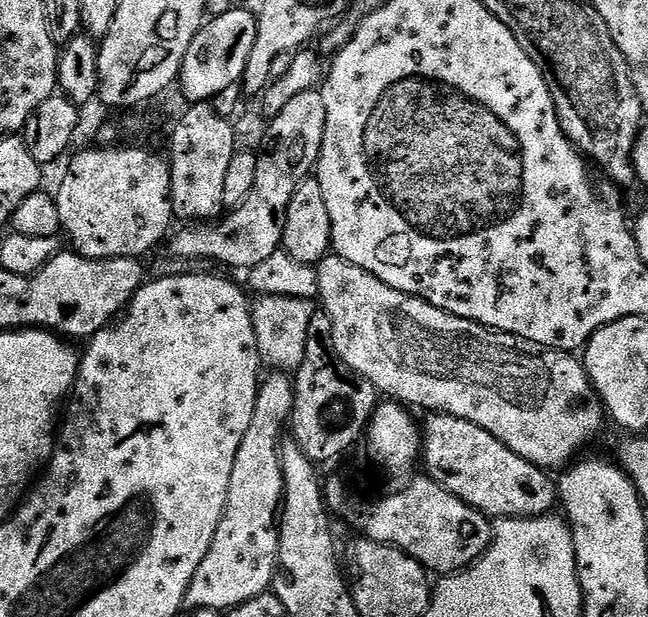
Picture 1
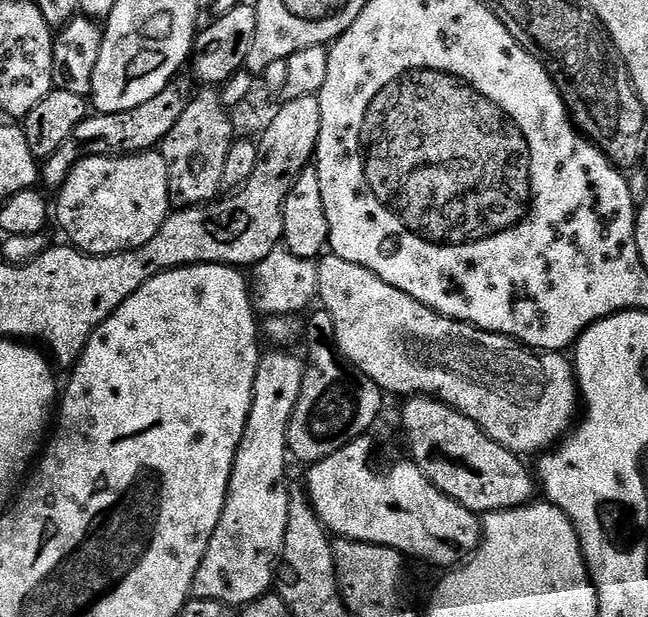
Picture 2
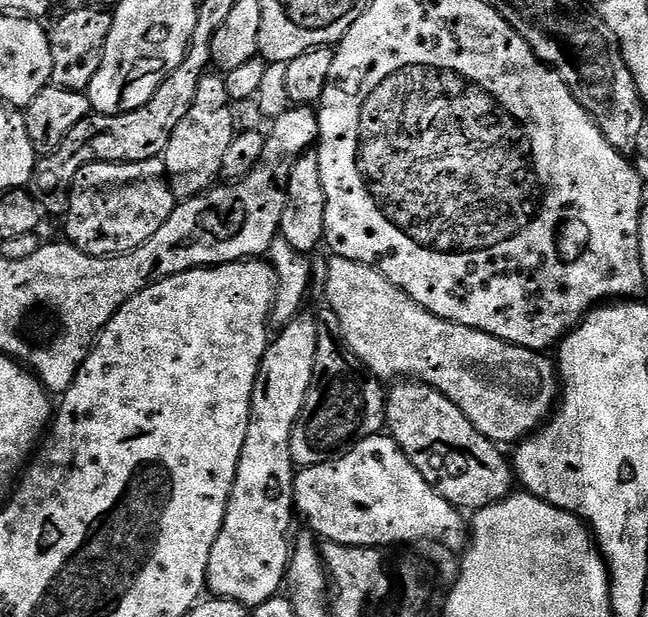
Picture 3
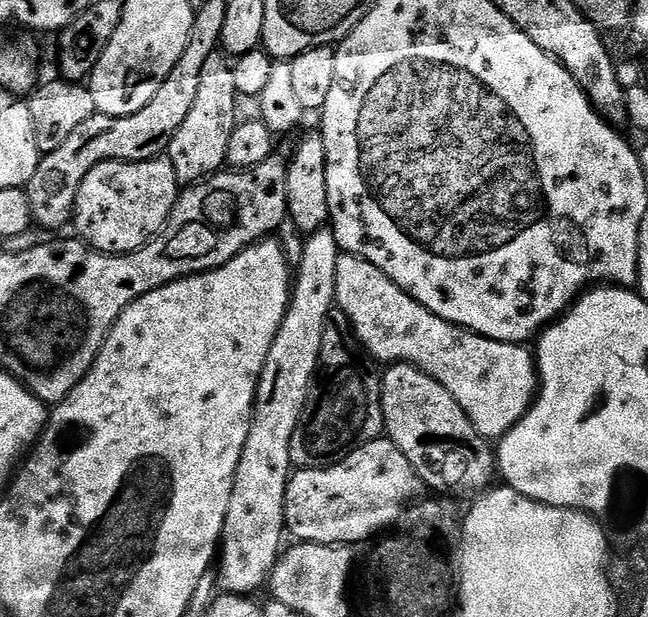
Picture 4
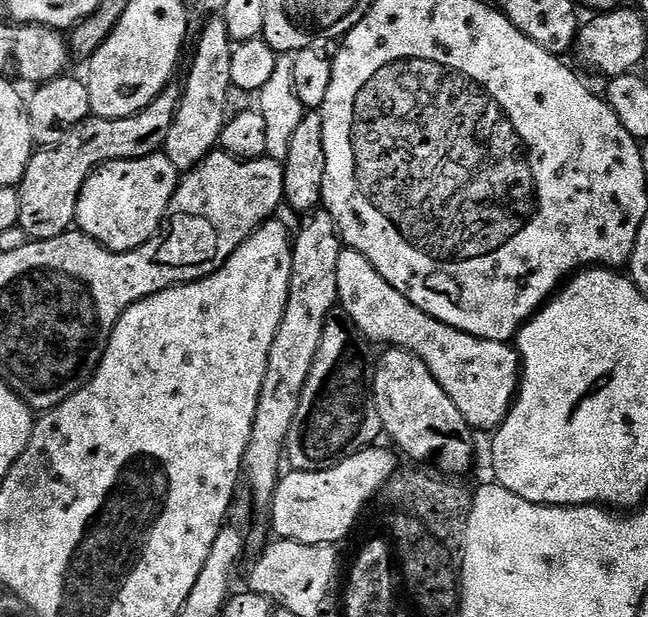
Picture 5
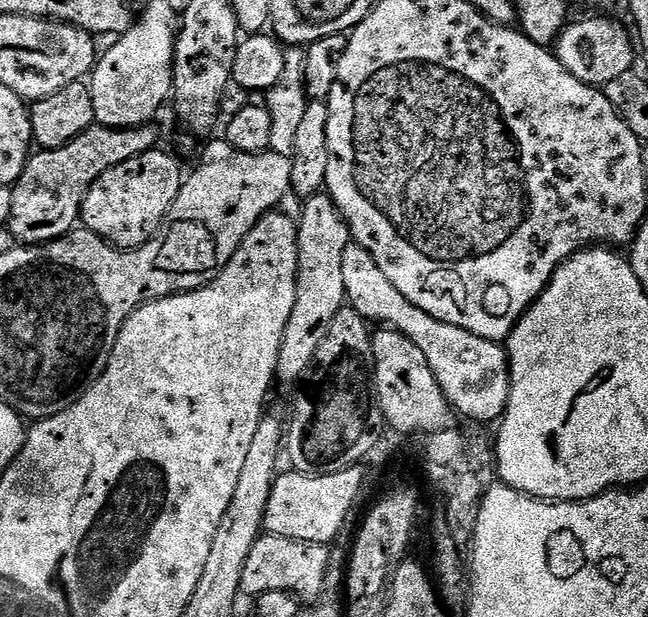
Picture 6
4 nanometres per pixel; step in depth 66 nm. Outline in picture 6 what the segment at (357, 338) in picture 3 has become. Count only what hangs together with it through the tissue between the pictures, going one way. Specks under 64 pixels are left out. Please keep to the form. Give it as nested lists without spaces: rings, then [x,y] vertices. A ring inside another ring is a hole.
[[[350,242],[346,246],[346,254],[342,254],[342,282],[346,282],[344,291],[347,303],[358,314],[362,314],[365,320],[376,326],[393,328],[395,332],[401,332],[426,354],[426,362],[430,362],[430,370],[434,370],[434,378],[438,378],[438,386],[442,386],[442,394],[448,399],[449,404],[457,413],[469,416],[472,420],[493,420],[499,421],[508,409],[508,395],[512,389],[512,376],[508,373],[508,354],[503,343],[486,338],[478,338],[478,334],[470,334],[470,330],[462,330],[450,322],[442,322],[426,310],[414,306],[406,294],[401,294],[398,286],[382,274],[378,262],[363,248],[362,245]]]

